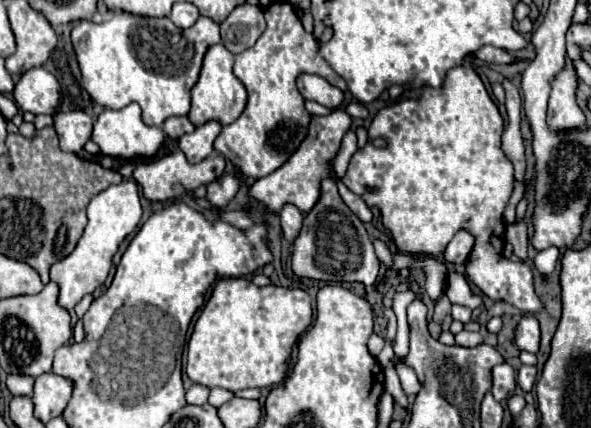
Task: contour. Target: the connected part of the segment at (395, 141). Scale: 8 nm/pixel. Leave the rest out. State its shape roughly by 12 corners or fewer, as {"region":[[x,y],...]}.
{"region":[[471,66],[377,112],[343,184],[397,250],[441,256],[541,312],[505,260],[513,164]]}

